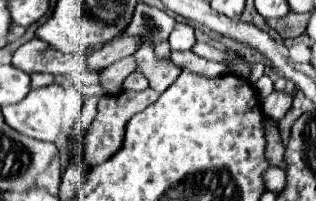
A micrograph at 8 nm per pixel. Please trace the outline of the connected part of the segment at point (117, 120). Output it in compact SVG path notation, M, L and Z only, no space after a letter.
M146 88L142 92L134 92L134 90L122 90L120 94L112 94L112 96L102 96L98 102L98 114L94 118L94 122L88 126L82 142L78 142L76 138L70 138L68 144L68 152L70 152L70 160L74 164L84 164L86 168L94 168L98 164L104 164L106 160L110 160L110 156L114 156L114 152L120 150L122 140L124 140L124 130L128 120L142 112L144 108L148 108L152 102L158 100L158 92L154 92L152 88Z

